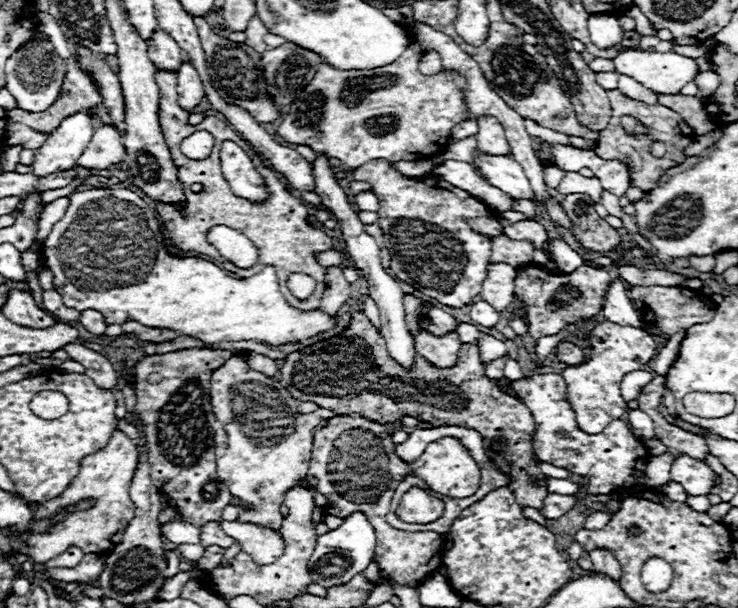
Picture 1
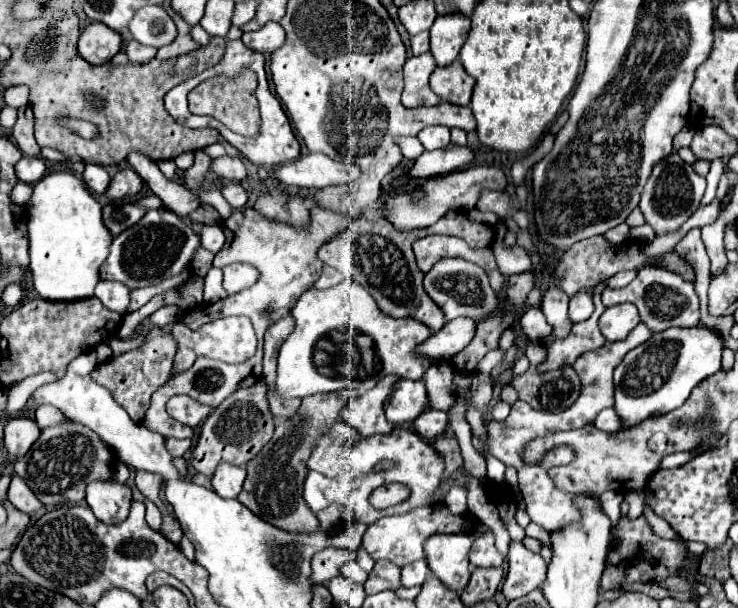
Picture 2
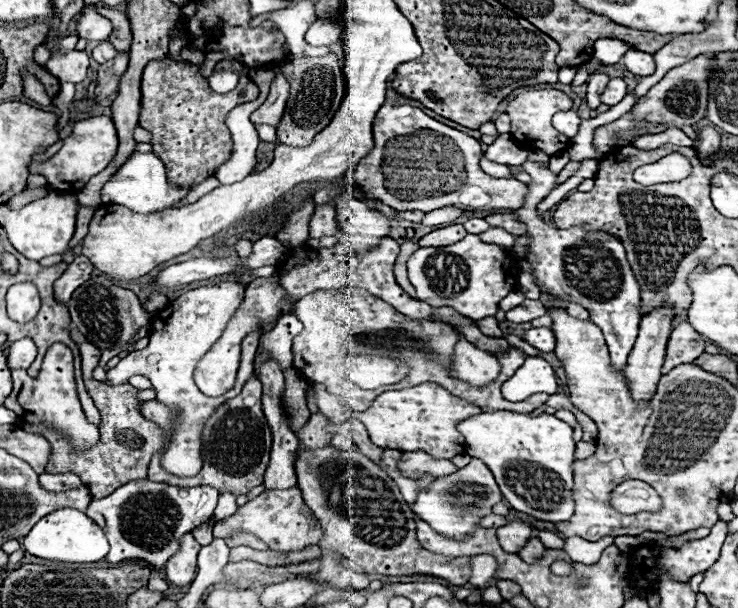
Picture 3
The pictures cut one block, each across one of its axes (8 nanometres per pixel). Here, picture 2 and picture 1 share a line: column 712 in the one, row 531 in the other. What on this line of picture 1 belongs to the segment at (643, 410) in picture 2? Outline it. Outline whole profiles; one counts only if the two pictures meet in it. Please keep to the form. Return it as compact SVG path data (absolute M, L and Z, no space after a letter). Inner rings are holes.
M354 514L354 516L344 518L344 524L338 530L330 530L330 532L318 536L314 554L308 560L312 582L320 584L324 588L350 582L356 574L366 570L366 566L374 560L374 546L376 546L374 528L370 526L370 522L366 520L364 514Z

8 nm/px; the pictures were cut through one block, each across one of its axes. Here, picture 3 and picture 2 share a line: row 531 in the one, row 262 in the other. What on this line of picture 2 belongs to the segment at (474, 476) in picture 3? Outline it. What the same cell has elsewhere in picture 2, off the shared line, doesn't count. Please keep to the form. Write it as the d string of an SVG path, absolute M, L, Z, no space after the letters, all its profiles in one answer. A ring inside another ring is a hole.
M440 258L424 274L424 290L432 298L432 302L444 312L446 320L452 320L458 316L472 316L480 320L488 312L494 312L500 306L500 298L490 288L484 268L464 258Z

